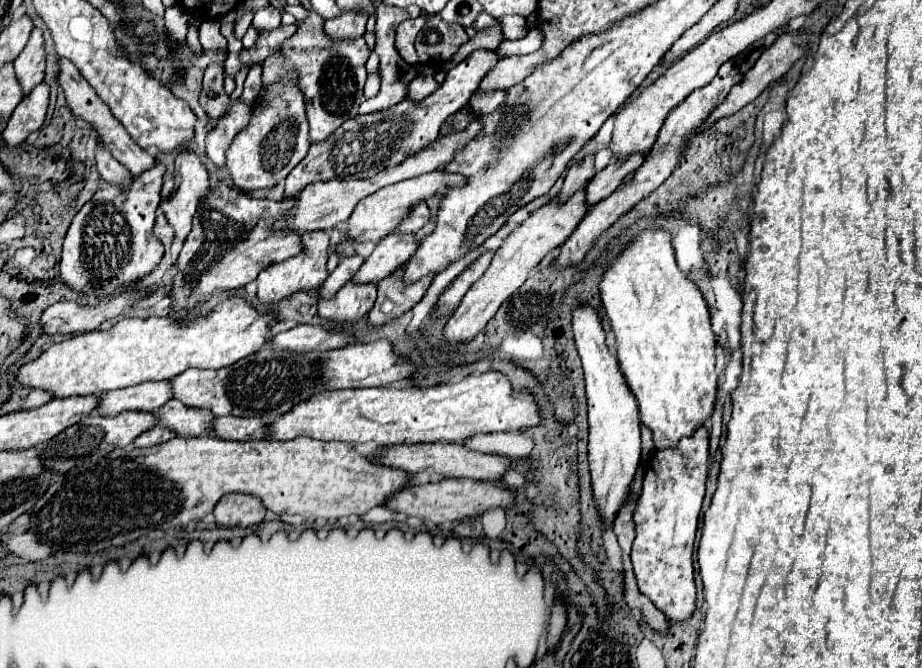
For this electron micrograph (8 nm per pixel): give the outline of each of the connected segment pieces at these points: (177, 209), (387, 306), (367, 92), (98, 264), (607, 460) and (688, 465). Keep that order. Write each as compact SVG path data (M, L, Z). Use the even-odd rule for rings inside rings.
M182 149L176 157L176 185L170 197L162 199L160 207L174 227L176 237L186 239L190 233L192 215L198 209L198 199L210 189L206 165L190 149Z
M402 265L392 275L382 279L382 283L378 283L378 299L372 307L372 311L368 313L370 325L380 327L384 323L388 323L390 319L400 317L402 313L412 309L424 297L434 275L426 275L420 281L406 285L404 269L406 269L406 265Z
M379 71L370 73L367 77L366 87L364 87L364 97L366 97L366 99L368 99L368 97L374 97L380 90L380 85L381 79Z
M156 163L150 171L134 177L128 187L104 185L94 193L94 197L76 213L68 235L64 239L64 251L60 261L60 277L62 281L76 289L88 291L88 287L102 289L102 293L114 293L118 285L126 285L130 281L138 281L146 273L150 273L164 255L164 245L152 235L156 209L160 203L160 187L166 167ZM116 229L130 229L130 233L114 235ZM106 235L114 235L114 241L108 241L108 257L102 255Z
M578 305L572 311L572 333L576 349L582 359L586 397L588 397L588 461L592 473L592 489L602 519L614 521L616 513L628 499L630 483L640 465L640 417L638 403L626 385L626 379L618 367L616 355L606 345L606 333L598 319L596 309L590 305Z
M700 427L696 429L690 437L682 437L680 443L676 447L670 449L662 449L662 451L654 451L650 461L648 461L648 469L644 473L644 481L642 481L642 493L636 499L636 509L634 509L634 531L636 531L636 539L632 543L632 567L634 567L634 575L638 581L638 589L640 593L644 593L670 621L684 621L694 613L696 607L696 583L694 583L694 539L696 539L696 529L698 529L698 517L700 517L700 509L702 509L702 499L704 499L704 483L706 483L706 475L708 475L708 429Z

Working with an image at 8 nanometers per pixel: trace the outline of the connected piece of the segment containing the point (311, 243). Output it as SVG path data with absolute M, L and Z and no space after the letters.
M326 231L304 233L302 247L304 247L304 251L300 255L290 257L284 263L276 263L276 265L270 265L264 271L260 271L260 275L256 277L256 283L258 283L258 299L262 303L278 303L280 299L284 299L296 291L314 289L326 281L326 277L328 277L326 261L328 261L328 247L330 247L330 237L326 235Z

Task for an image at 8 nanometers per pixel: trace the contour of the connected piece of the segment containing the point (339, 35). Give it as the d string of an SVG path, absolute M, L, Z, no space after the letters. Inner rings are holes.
M342 11L338 17L326 21L326 33L332 39L352 39L366 31L366 11Z

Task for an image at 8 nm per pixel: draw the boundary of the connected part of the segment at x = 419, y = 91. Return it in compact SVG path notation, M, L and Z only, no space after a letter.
M416 77L412 83L410 83L410 91L406 95L406 99L414 99L414 101L422 101L426 95L430 95L434 89L438 87L438 83L434 81L434 77Z

